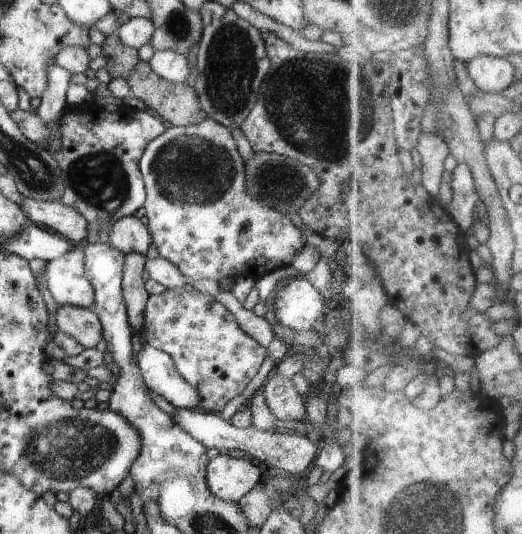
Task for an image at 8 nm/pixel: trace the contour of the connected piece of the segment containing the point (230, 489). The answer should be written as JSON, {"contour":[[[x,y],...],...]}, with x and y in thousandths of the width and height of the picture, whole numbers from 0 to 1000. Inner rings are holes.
{"contour":[[[418,852],[395,873],[395,908],[425,938],[456,940],[508,895],[494,867],[477,858]]]}

